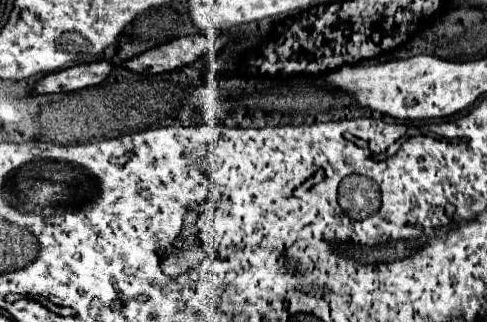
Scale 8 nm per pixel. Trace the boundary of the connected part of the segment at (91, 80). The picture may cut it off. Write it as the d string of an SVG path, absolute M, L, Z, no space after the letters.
M97 60L97 62L89 62L89 64L71 66L71 68L65 68L61 72L45 76L35 86L35 90L39 94L43 94L43 92L81 90L81 88L87 88L87 86L101 84L111 74L111 70L113 70L113 66L107 60Z

